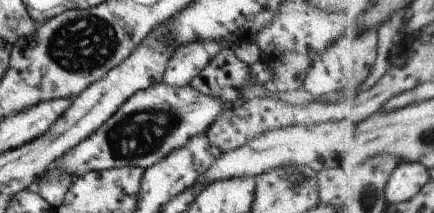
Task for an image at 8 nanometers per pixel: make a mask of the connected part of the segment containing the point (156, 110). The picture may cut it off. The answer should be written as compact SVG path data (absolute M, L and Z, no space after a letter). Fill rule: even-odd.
M162 83L138 91L102 127L62 155L62 169L66 171L67 181L91 171L124 166L148 169L170 151L184 147L194 135L204 133L228 107L224 101L192 89L190 84L172 87Z

